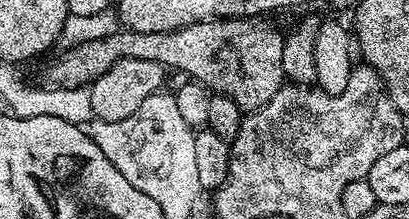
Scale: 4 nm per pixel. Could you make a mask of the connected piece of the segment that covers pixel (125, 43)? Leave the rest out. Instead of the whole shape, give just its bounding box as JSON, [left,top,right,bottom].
[44,18,287,112]

